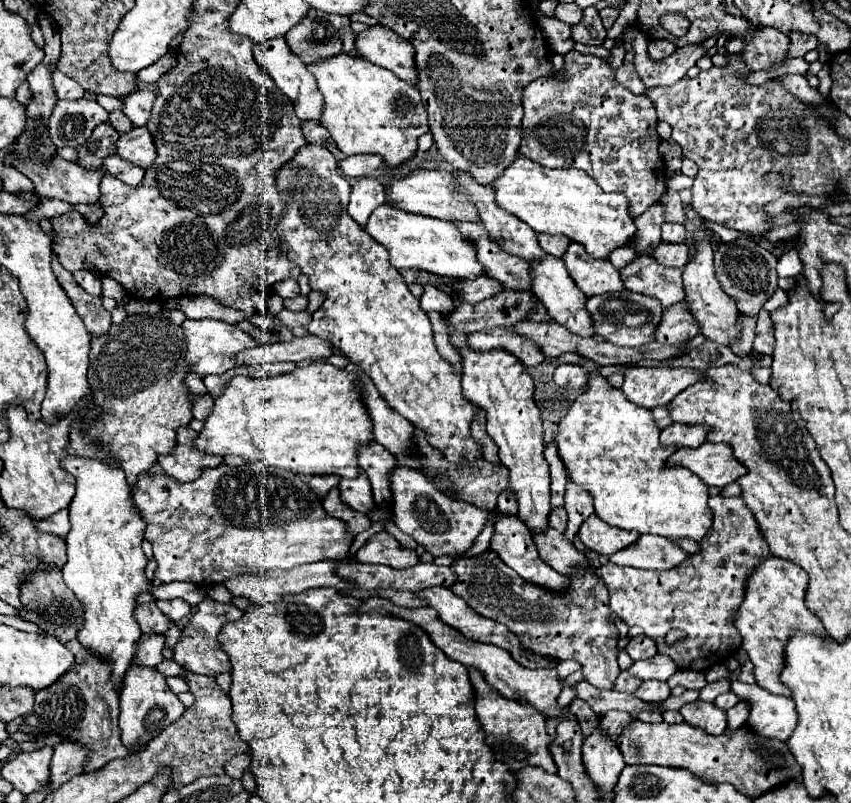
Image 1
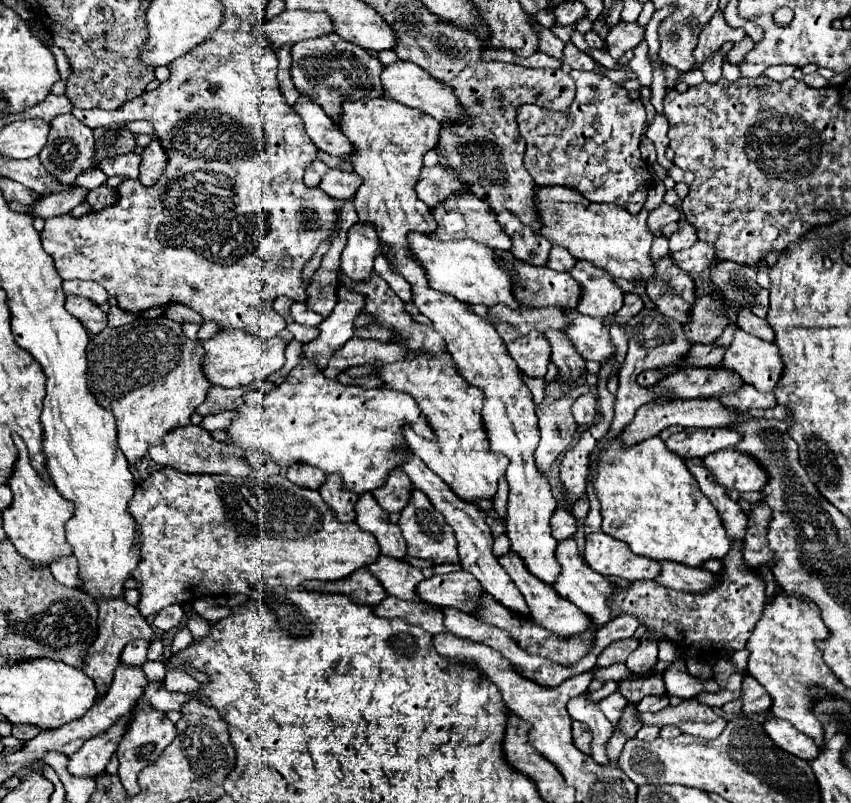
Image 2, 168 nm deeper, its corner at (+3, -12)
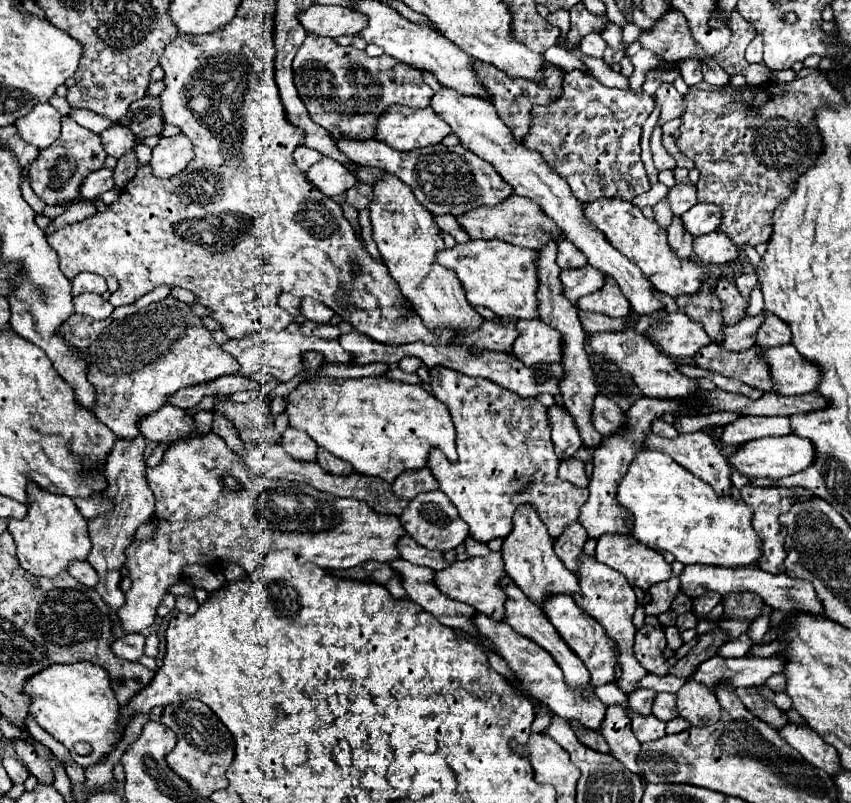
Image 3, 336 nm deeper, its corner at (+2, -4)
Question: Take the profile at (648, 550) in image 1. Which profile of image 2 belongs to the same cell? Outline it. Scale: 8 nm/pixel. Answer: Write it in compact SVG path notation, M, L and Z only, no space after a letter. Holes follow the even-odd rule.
M672 560L660 562L660 576L656 576L654 580L666 588L682 592L706 592L716 584L716 576L712 572L696 566L688 568Z

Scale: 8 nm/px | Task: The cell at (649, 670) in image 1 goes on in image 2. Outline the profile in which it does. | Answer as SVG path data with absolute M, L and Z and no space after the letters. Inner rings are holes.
M684 658L674 660L662 672L662 680L664 680L664 686L666 686L666 696L678 696L678 698L684 698L684 700L688 700L688 698L692 698L700 692L718 692L720 690L714 680L700 682L700 680L692 678L688 674Z

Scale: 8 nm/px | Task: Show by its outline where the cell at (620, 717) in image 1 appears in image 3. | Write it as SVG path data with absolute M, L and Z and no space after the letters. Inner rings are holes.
M641 688L641 690L633 692L633 696L629 696L629 706L633 706L635 712L641 712L643 716L645 716L645 714L651 714L651 706L653 706L655 694L657 694L655 690Z

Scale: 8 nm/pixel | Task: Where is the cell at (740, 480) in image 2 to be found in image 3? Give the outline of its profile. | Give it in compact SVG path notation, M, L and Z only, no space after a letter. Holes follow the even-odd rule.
M779 436L779 438L761 438L761 440L751 440L749 444L743 444L741 450L737 454L733 454L729 458L729 462L733 464L733 468L749 478L761 478L761 476L769 476L769 478L783 478L783 476L791 476L797 474L805 468L809 468L815 460L815 446L809 438L801 438L801 436Z

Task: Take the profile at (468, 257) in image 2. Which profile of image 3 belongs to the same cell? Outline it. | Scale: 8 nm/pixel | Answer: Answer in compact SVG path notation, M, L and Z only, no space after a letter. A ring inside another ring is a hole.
M471 240L469 244L457 244L437 254L437 262L451 268L459 278L469 304L485 306L497 316L513 318L537 318L537 252L519 248L497 240Z

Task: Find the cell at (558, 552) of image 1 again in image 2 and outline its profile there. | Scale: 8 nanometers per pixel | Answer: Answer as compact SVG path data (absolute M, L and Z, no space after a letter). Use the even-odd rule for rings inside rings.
M564 538L564 540L558 542L556 560L558 560L558 564L560 564L562 570L560 570L558 578L554 580L552 588L554 588L562 598L566 598L566 600L570 600L572 604L576 604L582 612L586 612L588 616L592 616L598 626L604 626L608 620L612 620L614 616L612 616L612 612L608 612L608 596L610 596L610 592L612 592L612 590L610 590L612 582L610 582L606 576L602 576L602 574L594 572L592 568L588 568L588 564L578 556L578 548L576 548L574 538Z

